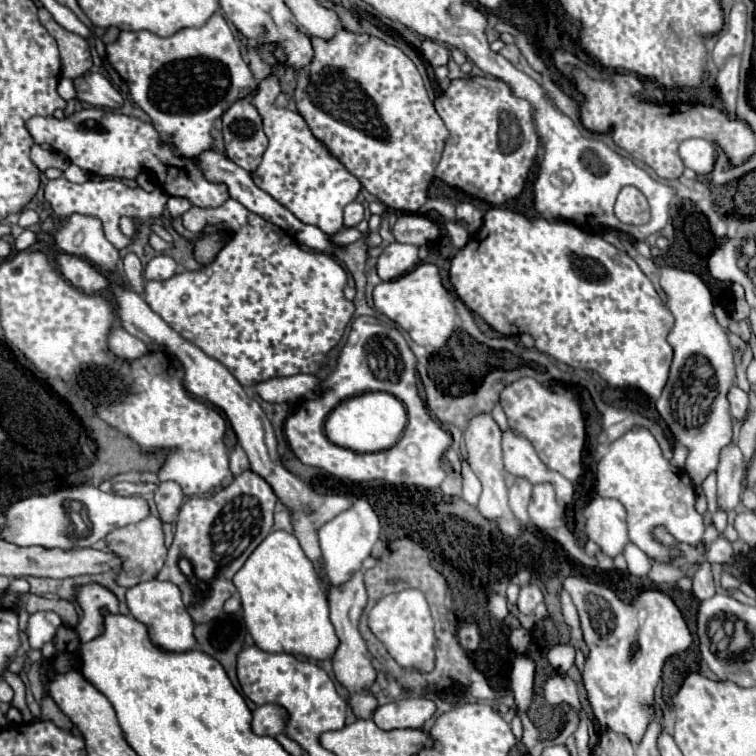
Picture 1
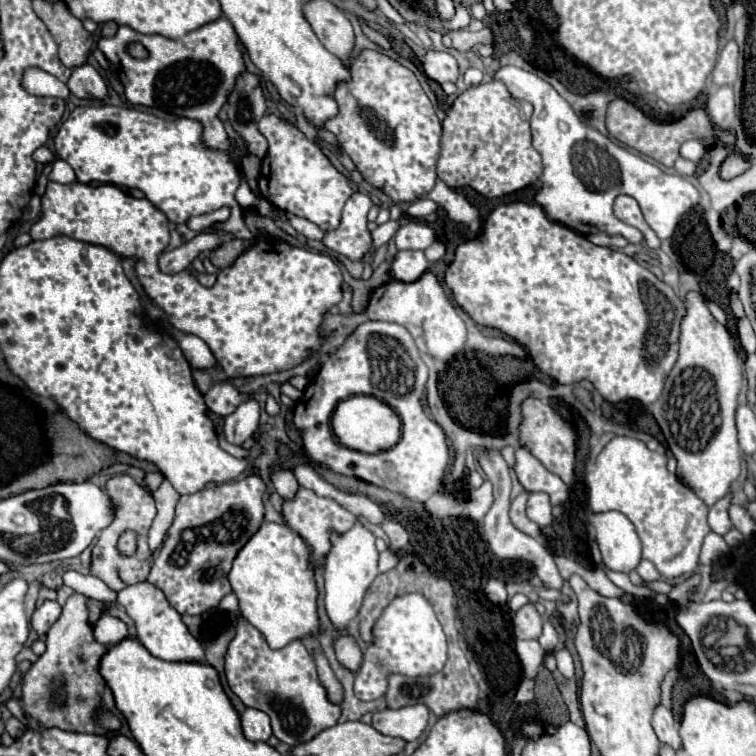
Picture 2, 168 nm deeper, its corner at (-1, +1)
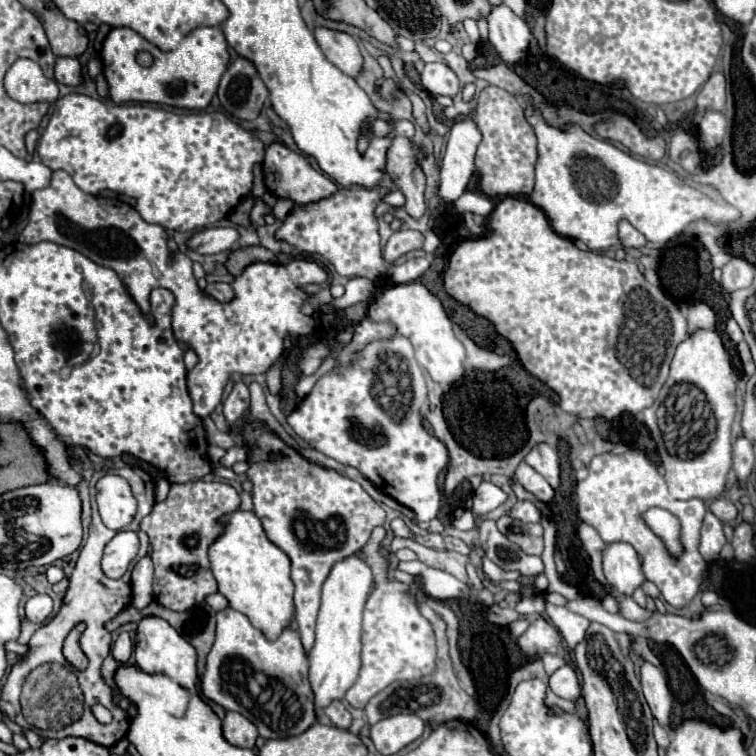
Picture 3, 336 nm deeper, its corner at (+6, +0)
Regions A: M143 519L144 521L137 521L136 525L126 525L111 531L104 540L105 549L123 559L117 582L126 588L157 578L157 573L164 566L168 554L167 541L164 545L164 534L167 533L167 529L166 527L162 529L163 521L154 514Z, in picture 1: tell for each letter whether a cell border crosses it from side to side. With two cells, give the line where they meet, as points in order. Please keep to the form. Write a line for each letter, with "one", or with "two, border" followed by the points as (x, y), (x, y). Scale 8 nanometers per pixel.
A: one

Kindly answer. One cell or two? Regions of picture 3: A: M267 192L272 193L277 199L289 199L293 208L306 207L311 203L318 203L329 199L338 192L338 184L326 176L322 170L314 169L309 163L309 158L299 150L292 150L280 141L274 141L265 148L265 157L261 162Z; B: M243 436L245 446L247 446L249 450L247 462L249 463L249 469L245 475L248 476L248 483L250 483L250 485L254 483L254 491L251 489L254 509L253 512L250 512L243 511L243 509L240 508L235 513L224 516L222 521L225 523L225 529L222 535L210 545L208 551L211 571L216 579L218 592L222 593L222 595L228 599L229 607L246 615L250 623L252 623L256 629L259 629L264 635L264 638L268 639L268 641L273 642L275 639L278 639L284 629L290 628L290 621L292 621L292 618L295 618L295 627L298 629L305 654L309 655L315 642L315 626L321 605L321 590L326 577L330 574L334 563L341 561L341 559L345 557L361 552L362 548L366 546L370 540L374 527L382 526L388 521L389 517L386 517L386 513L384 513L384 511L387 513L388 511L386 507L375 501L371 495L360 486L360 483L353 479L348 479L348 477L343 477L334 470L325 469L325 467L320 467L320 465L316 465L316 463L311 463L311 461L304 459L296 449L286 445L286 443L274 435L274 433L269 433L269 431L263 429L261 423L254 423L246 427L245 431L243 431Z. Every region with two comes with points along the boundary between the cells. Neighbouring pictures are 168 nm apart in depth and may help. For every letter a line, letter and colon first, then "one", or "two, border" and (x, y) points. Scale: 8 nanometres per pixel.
A: one
B: two, border (253, 512), (265, 534), (289, 559), (290, 577), (294, 585), (295, 617)

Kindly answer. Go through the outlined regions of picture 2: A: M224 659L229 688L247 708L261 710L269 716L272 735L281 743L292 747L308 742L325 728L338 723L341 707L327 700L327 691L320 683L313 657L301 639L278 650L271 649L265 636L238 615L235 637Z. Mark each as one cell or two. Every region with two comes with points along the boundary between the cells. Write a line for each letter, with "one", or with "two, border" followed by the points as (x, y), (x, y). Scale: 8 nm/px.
A: one

